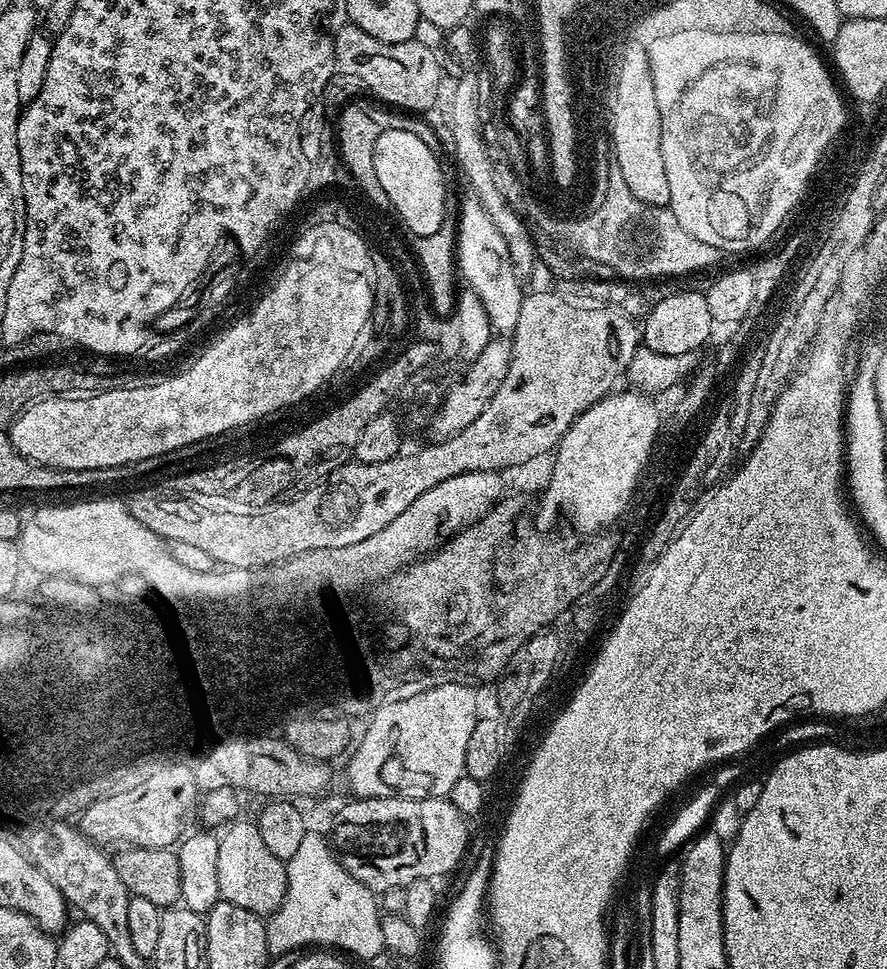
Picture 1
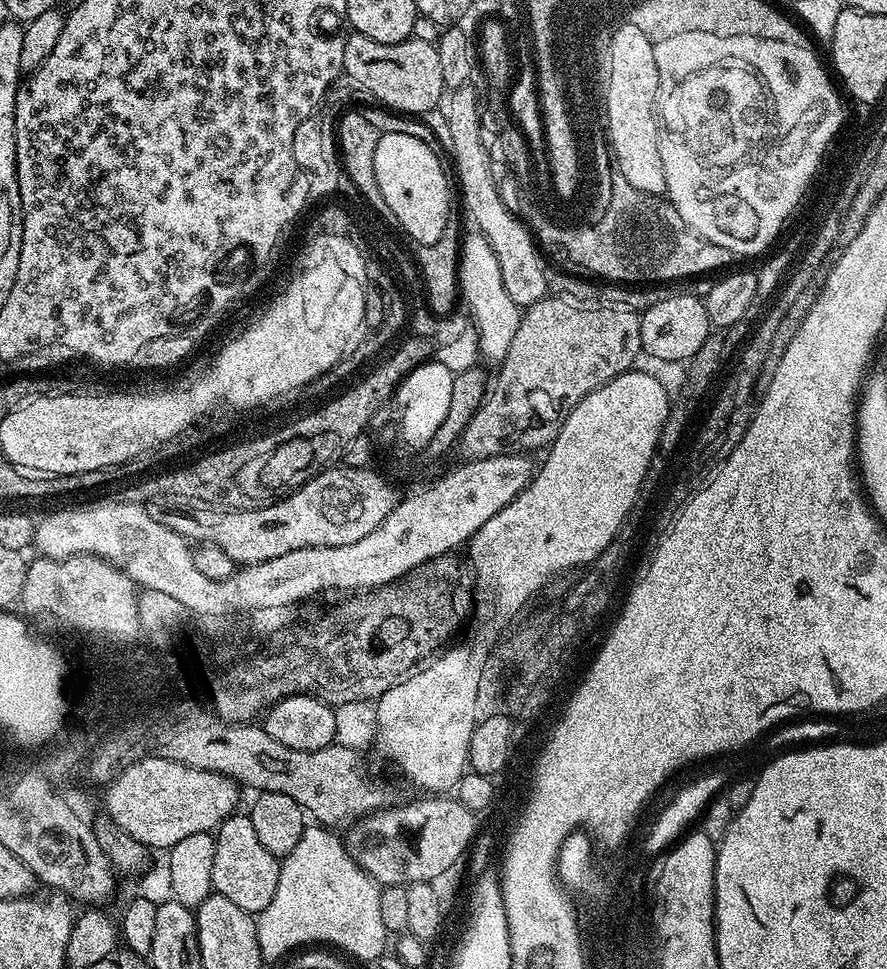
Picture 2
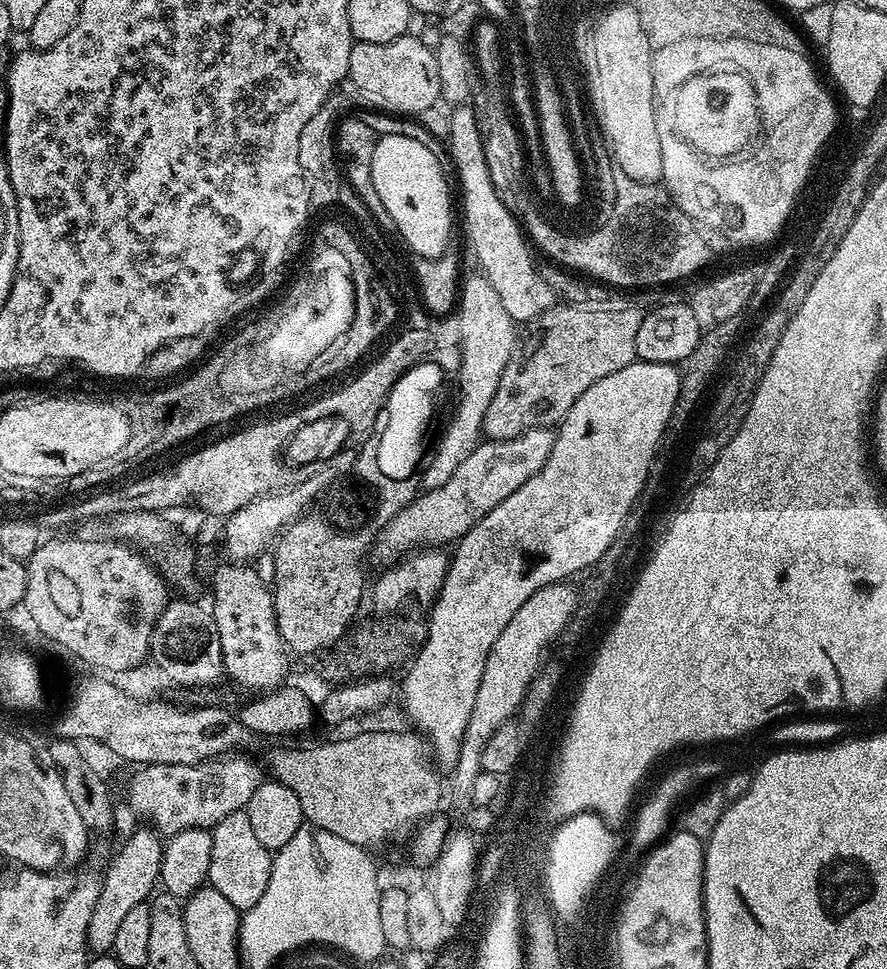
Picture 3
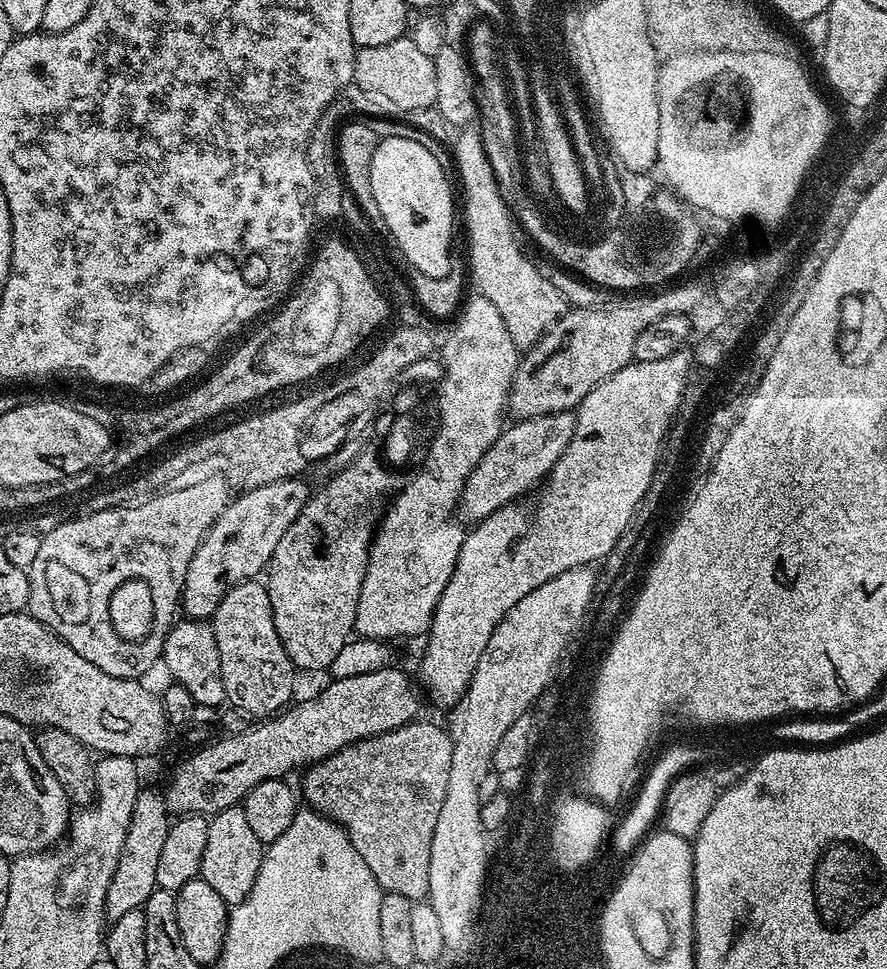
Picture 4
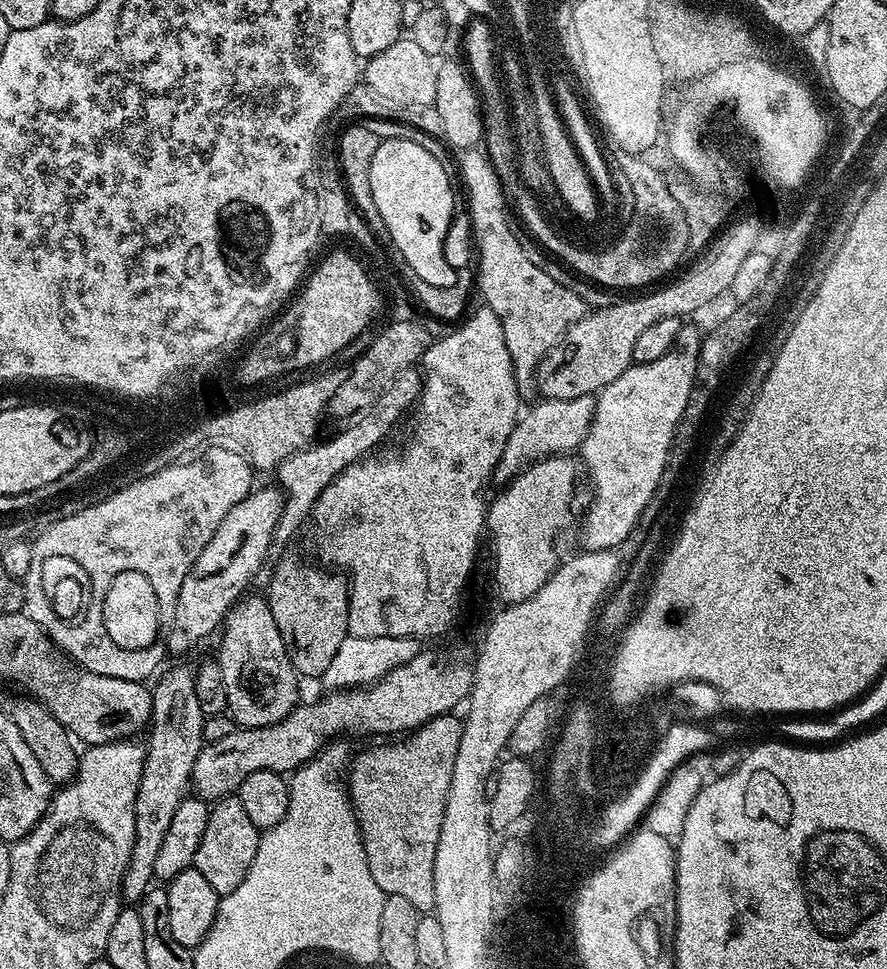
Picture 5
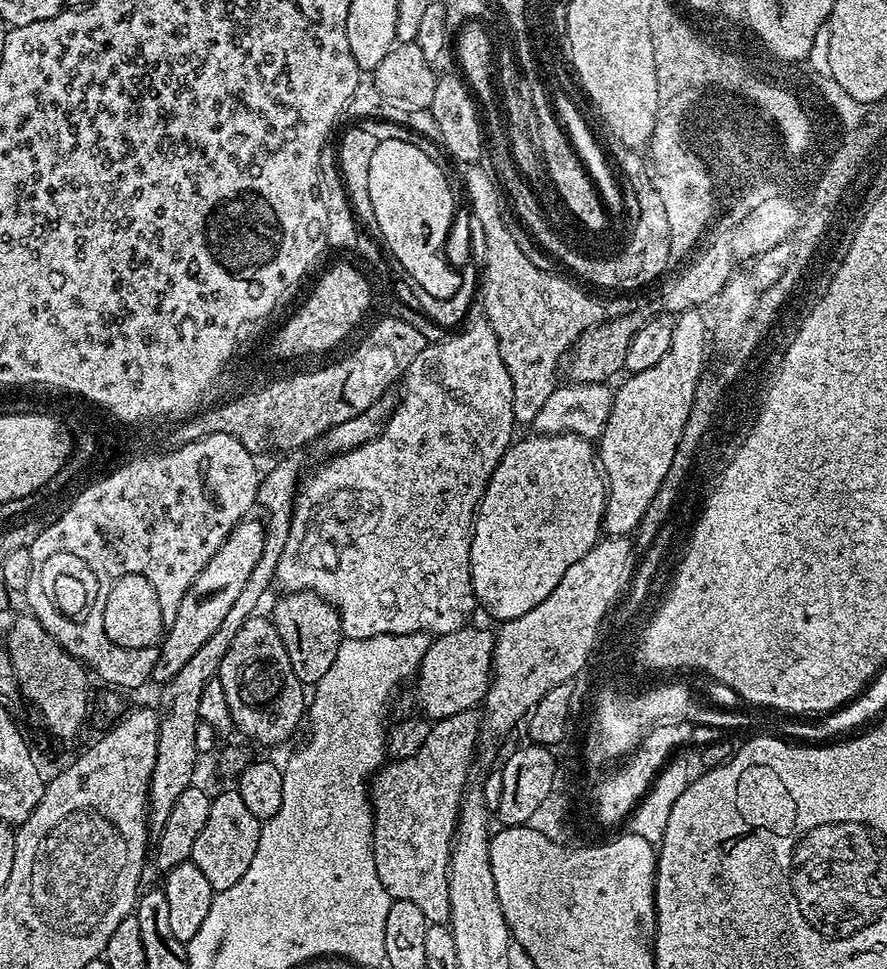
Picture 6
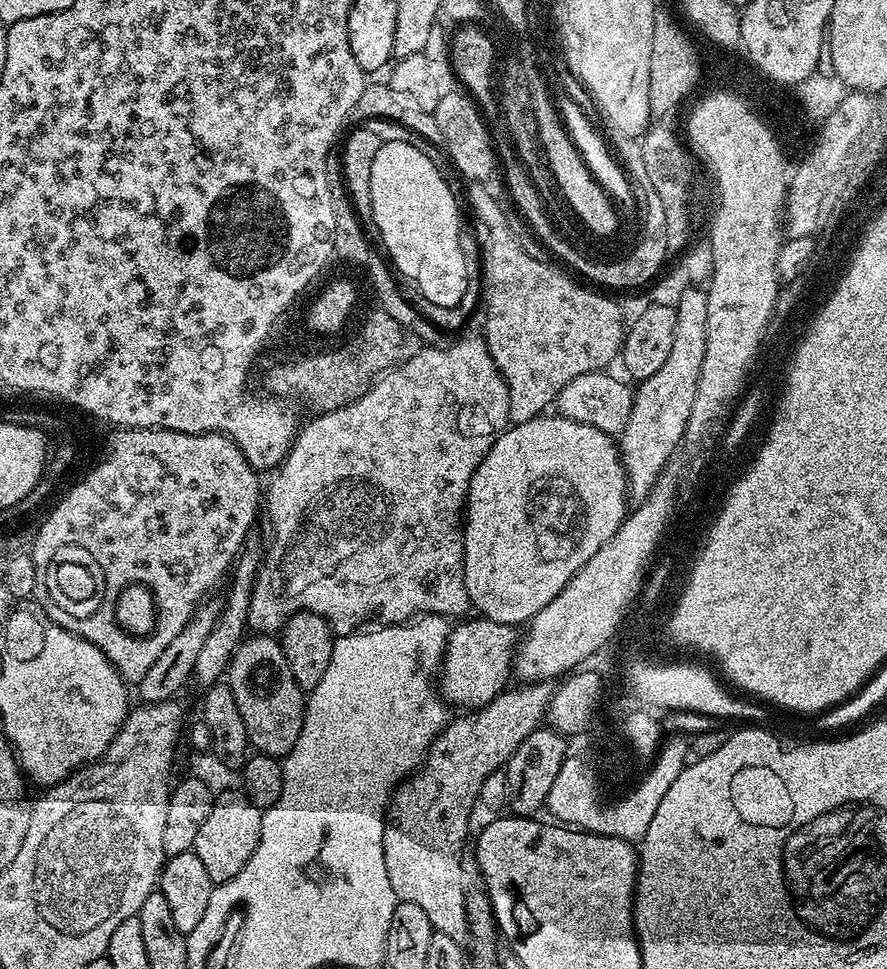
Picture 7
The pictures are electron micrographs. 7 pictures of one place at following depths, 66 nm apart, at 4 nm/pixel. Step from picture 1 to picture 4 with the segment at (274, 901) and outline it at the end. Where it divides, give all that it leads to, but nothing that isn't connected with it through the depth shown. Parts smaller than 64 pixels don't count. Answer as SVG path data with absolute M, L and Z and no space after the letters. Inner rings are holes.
M237 806L217 812L208 821L206 830L206 851L202 854L199 879L210 882L210 887L222 897L229 906L244 901L254 890L258 870L262 866L265 845L255 836L254 829L246 823L243 807Z

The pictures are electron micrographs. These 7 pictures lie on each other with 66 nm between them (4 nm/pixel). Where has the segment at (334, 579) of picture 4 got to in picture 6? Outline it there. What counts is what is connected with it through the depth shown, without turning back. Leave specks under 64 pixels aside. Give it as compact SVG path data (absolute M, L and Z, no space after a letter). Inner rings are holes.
M286 592L279 598L281 600L270 611L272 625L278 630L278 638L282 638L282 646L286 646L286 658L290 658L290 666L294 666L294 674L298 674L301 684L315 686L322 674L330 670L335 656L338 655L338 646L344 636L340 616L331 602L313 592Z

